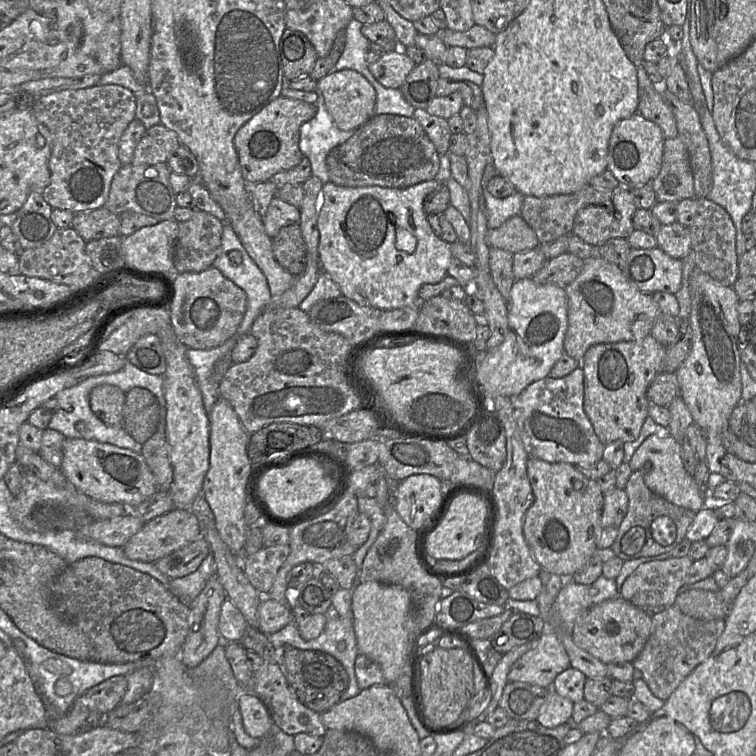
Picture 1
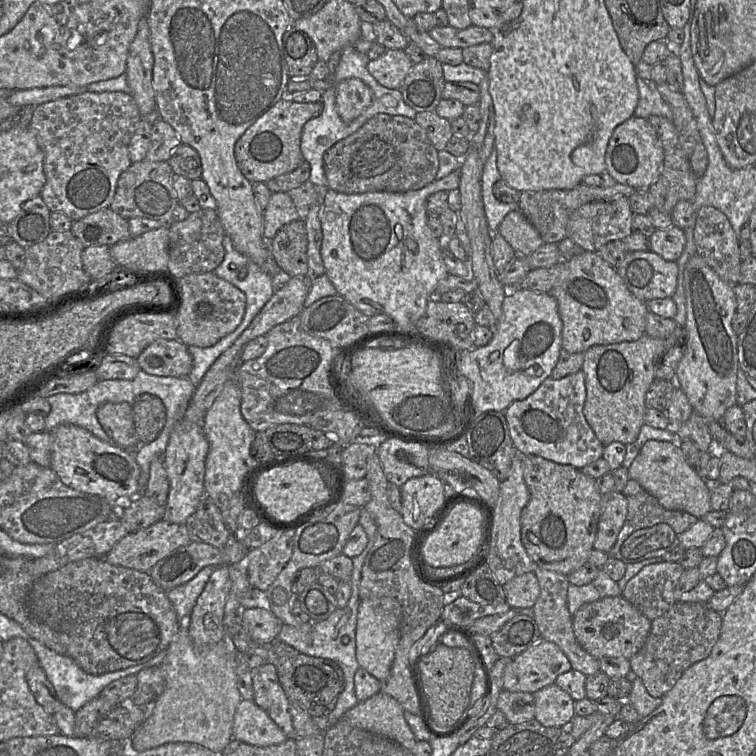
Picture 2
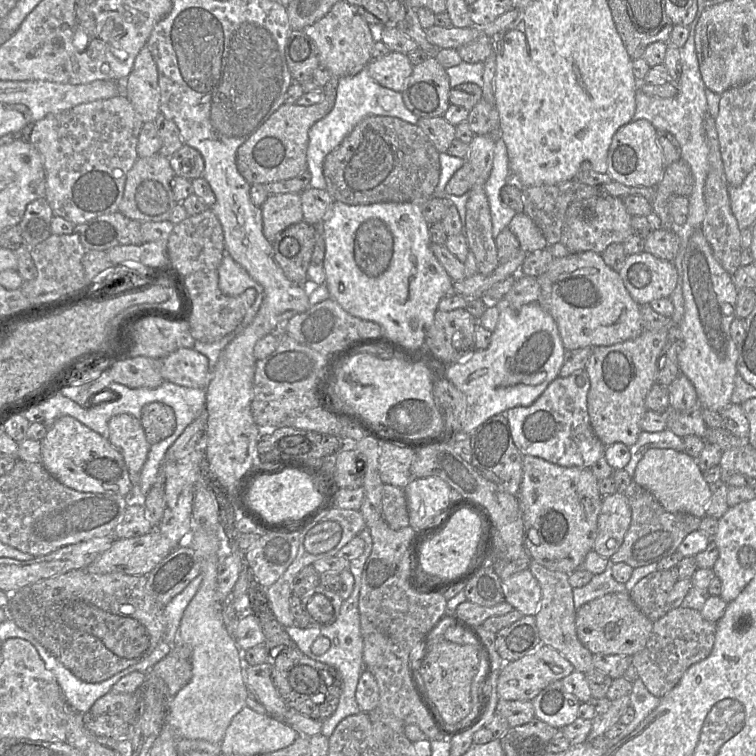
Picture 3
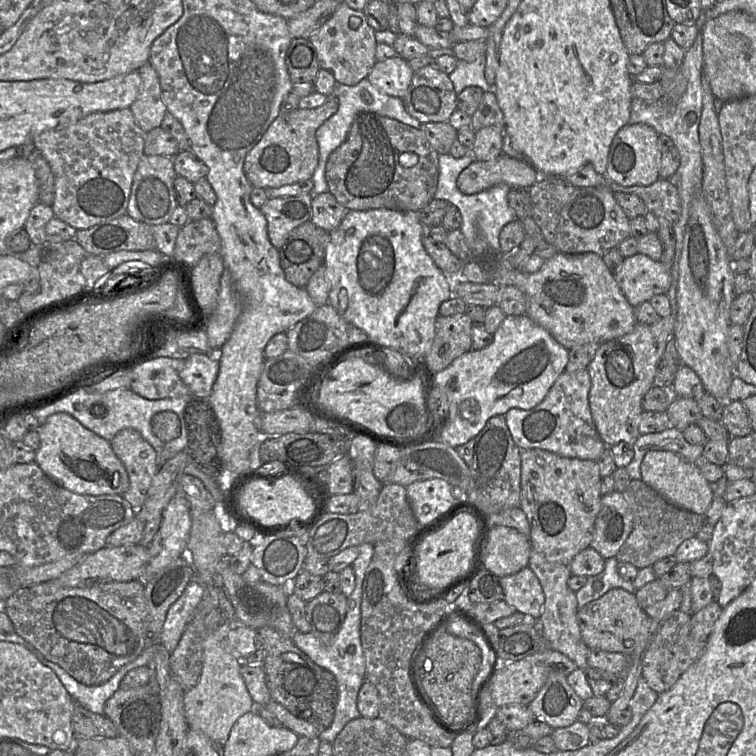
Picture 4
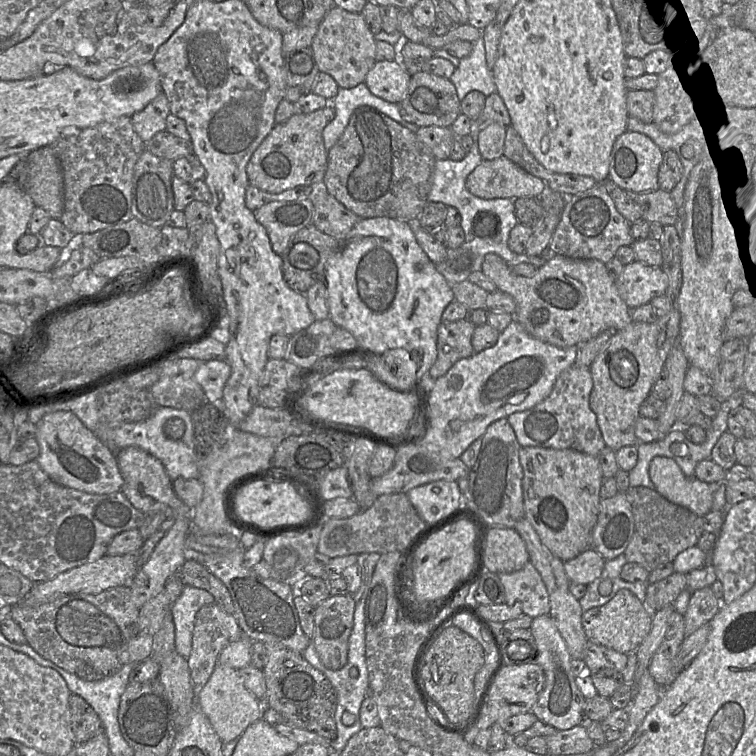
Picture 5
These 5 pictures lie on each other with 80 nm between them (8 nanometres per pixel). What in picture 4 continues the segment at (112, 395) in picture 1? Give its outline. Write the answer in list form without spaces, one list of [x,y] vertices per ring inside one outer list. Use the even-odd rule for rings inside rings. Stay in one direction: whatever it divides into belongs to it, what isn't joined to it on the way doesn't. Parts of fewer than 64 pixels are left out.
[[[132,428],[120,430],[110,444],[129,478],[129,487],[122,496],[134,509],[139,509],[143,506],[152,479],[159,470],[157,452]]]

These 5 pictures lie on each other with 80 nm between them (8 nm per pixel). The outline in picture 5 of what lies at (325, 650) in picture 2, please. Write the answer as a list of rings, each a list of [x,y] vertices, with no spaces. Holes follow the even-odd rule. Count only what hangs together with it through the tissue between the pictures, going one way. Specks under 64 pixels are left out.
[[[362,553],[358,555],[357,564],[360,569],[360,587],[353,594],[355,601],[355,611],[354,611],[354,625],[349,637],[349,647],[348,647],[348,661],[347,664],[339,670],[331,670],[323,665],[321,662],[316,649],[311,642],[308,647],[304,650],[304,658],[316,669],[321,671],[332,683],[337,693],[337,707],[335,712],[335,722],[337,728],[337,737],[335,740],[330,741],[329,744],[332,746],[333,750],[336,752],[341,752],[349,739],[359,732],[363,727],[361,725],[360,719],[360,708],[365,697],[370,694],[369,680],[368,680],[368,670],[366,663],[366,643],[365,643],[365,601],[367,597],[367,590],[370,585],[375,567],[381,554],[379,553]],[[345,712],[350,712],[355,717],[355,722],[352,725],[344,725],[342,722],[342,716]]]

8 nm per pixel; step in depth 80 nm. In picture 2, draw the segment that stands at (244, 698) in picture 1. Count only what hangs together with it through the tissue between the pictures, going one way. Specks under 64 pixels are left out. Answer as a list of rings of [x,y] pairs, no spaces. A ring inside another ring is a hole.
[[[242,699],[237,707],[232,737],[253,746],[272,746],[285,742],[288,737],[253,700]]]

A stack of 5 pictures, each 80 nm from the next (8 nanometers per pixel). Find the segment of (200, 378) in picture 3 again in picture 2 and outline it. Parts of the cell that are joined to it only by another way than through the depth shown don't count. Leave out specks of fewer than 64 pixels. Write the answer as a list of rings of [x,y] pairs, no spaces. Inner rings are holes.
[[[157,339],[136,358],[141,370],[164,377],[187,377],[192,369],[192,357],[179,340]]]

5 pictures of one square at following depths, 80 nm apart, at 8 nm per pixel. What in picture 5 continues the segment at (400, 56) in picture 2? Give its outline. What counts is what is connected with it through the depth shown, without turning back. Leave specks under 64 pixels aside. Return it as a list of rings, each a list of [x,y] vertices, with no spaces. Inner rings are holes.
[[[399,59],[376,62],[366,75],[365,84],[372,94],[390,103],[399,103],[405,96],[411,75]]]

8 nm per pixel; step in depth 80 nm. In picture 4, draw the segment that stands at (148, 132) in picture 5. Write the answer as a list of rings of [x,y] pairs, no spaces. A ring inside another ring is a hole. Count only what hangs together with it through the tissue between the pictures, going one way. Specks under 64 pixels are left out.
[[[146,62],[137,71],[141,77],[141,91],[130,109],[139,127],[148,132],[161,126],[167,107],[158,73],[151,62]]]

